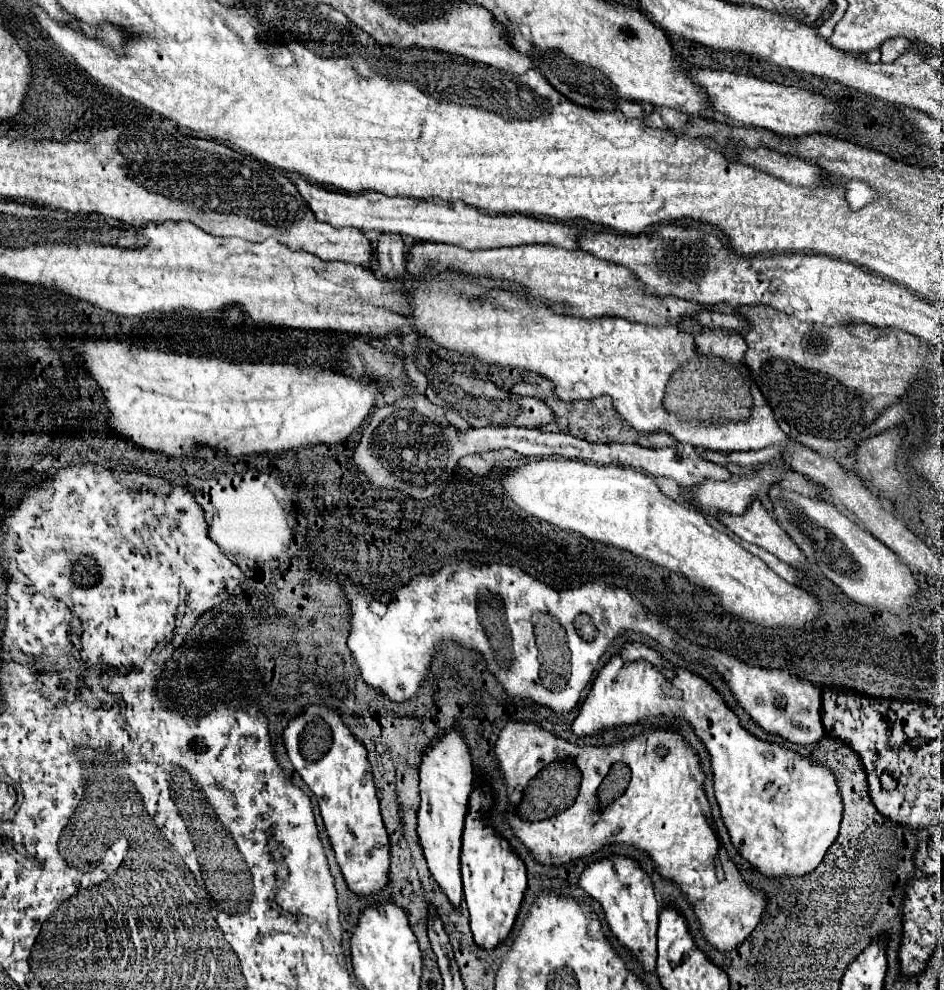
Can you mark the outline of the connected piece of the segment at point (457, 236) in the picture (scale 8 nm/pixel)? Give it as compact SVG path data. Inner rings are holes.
M295 179L295 187L301 197L309 203L315 219L321 219L333 227L355 227L361 231L379 231L379 233L399 233L409 241L433 241L433 243L451 243L465 249L497 249L497 247L515 247L529 243L549 243L563 249L579 249L577 235L579 229L563 223L537 221L525 215L487 215L469 207L461 201L443 201L443 199L413 199L413 197L389 197L377 191L371 193L341 193L325 189L317 183L305 179Z

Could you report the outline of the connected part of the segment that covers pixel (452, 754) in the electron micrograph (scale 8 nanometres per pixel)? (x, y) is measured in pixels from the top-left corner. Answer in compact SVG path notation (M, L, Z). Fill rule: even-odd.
M451 731L437 739L423 755L421 767L421 805L417 811L417 835L429 865L429 871L449 903L459 909L463 901L461 883L461 835L465 827L465 815L469 805L469 793L473 789L473 765L469 749L457 731Z

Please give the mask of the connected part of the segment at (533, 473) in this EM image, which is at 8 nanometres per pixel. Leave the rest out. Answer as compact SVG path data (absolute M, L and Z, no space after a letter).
M537 459L519 467L497 467L497 483L505 495L529 515L557 525L563 531L575 531L583 537L605 543L617 549L623 549L639 559L647 559L659 567L665 567L671 573L683 575L695 587L715 595L719 605L735 619L743 619L757 627L805 627L821 615L821 605L817 597L805 593L803 589L789 585L777 573L773 573L759 557L745 551L729 535L713 529L705 517L695 511L679 505L671 497L665 497L655 479L633 471L629 467L617 465L593 465L577 459Z

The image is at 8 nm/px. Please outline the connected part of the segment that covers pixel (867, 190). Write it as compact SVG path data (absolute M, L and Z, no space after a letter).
M847 179L847 181L839 181L839 185L845 189L845 201L849 203L849 207L853 209L861 209L869 203L873 203L873 199L877 199L877 193L873 191L873 187L869 187L865 181L857 181L857 179Z

